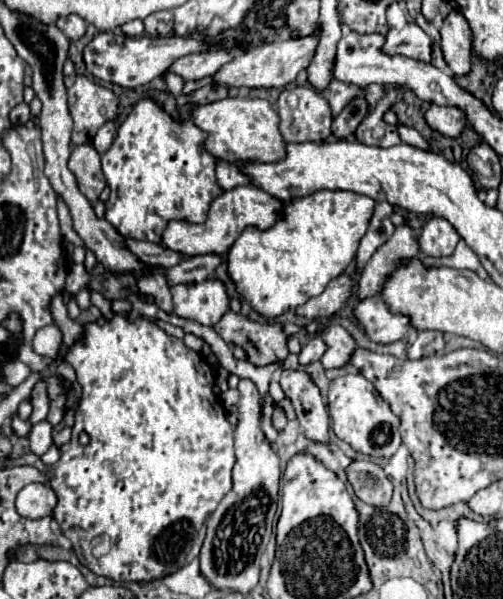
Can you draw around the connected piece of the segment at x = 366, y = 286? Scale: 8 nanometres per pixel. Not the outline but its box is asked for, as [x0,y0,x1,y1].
[357,226,419,300]

